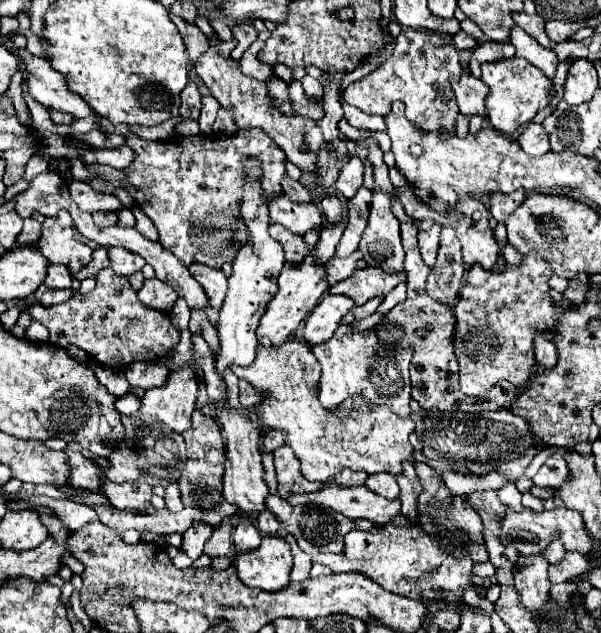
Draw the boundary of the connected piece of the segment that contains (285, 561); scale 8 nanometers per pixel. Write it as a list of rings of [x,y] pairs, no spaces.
[[[263,536],[259,548],[235,556],[235,568],[239,580],[251,588],[263,588],[267,592],[281,590],[289,584],[289,572],[293,568],[291,548],[279,536]]]

